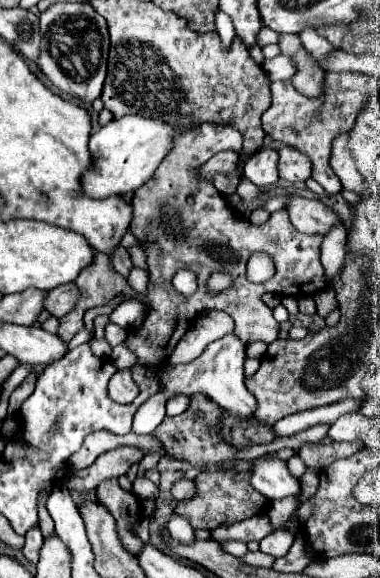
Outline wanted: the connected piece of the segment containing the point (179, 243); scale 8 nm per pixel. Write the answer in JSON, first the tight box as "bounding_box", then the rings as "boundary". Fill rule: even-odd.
{"bounding_box":[58,123,330,367],"boundary":[[[202,123],[198,125],[198,129],[194,133],[184,133],[182,137],[178,137],[178,141],[174,143],[174,149],[172,153],[160,163],[160,167],[156,169],[154,177],[150,181],[146,181],[140,189],[134,191],[134,197],[132,197],[132,205],[134,205],[134,221],[132,221],[132,227],[138,231],[138,239],[142,241],[142,247],[146,249],[148,253],[148,265],[150,265],[150,285],[148,285],[148,295],[146,297],[140,297],[130,285],[126,279],[122,279],[116,271],[112,271],[109,265],[109,258],[106,254],[96,252],[96,259],[94,259],[94,265],[84,269],[80,273],[80,277],[76,279],[76,287],[80,291],[80,297],[78,297],[78,303],[76,307],[60,317],[60,327],[58,327],[58,337],[62,337],[64,341],[70,341],[80,329],[82,329],[82,317],[88,309],[92,307],[102,307],[106,305],[110,299],[114,299],[116,295],[126,295],[128,299],[140,299],[146,307],[148,307],[148,315],[144,319],[138,329],[128,332],[126,337],[126,345],[138,355],[138,363],[140,365],[148,365],[148,367],[154,367],[154,363],[160,363],[160,361],[166,361],[170,357],[170,353],[174,351],[176,343],[182,339],[182,335],[188,331],[188,327],[192,325],[194,317],[198,317],[202,311],[206,309],[220,309],[220,311],[226,311],[232,315],[232,319],[236,319],[236,335],[242,335],[242,341],[244,343],[252,343],[252,341],[262,341],[266,345],[270,345],[272,341],[276,341],[278,337],[278,331],[280,329],[262,329],[262,319],[260,319],[260,307],[262,307],[262,293],[270,291],[270,293],[278,293],[278,295],[292,295],[292,297],[298,297],[298,295],[304,295],[304,297],[310,297],[310,295],[316,295],[318,291],[326,289],[330,285],[330,279],[326,277],[324,273],[324,267],[320,263],[320,245],[322,245],[322,235],[304,235],[300,231],[294,229],[294,225],[290,223],[288,219],[288,213],[286,209],[280,209],[276,213],[270,215],[270,219],[256,227],[252,225],[248,219],[240,219],[234,215],[234,211],[228,207],[226,199],[214,191],[214,185],[202,177],[198,177],[198,173],[194,173],[196,169],[200,169],[212,155],[220,153],[220,151],[226,151],[226,149],[232,149],[232,151],[240,151],[242,149],[242,135],[234,129],[234,127],[226,127],[226,125],[216,125],[216,123]],[[186,223],[194,223],[188,233],[186,233]],[[252,253],[266,253],[272,257],[274,261],[274,267],[276,267],[276,273],[274,273],[274,279],[268,279],[264,283],[252,283],[246,279],[246,263],[250,259]],[[180,269],[190,269],[196,273],[198,277],[198,291],[190,297],[182,297],[174,287],[172,287],[172,277],[176,275],[176,271]],[[214,271],[226,271],[234,277],[234,287],[230,287],[228,291],[220,293],[220,295],[208,295],[206,293],[206,279],[210,277],[210,273]]]}

